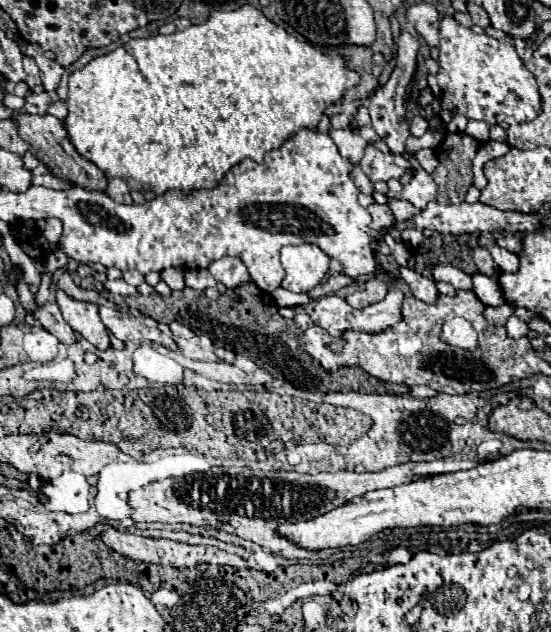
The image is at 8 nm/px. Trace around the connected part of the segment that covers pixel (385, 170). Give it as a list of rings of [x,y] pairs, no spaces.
[[[370,144],[360,160],[360,168],[372,182],[378,182],[378,180],[402,178],[408,170],[412,170],[412,164],[404,156],[384,154]]]

